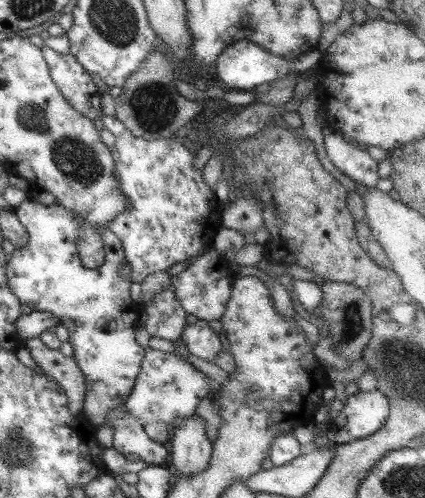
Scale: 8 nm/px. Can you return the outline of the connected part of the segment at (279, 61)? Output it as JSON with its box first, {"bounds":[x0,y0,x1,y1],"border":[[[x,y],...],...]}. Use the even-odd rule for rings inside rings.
{"bounds":[215,39,323,92],"border":[[[241,39],[232,42],[221,51],[221,54],[215,61],[215,69],[218,77],[233,91],[255,92],[272,81],[284,79],[289,73],[302,74],[303,72],[313,70],[316,65],[321,63],[323,57],[323,53],[318,49],[314,49],[300,54],[293,60],[287,60],[280,56],[272,55],[269,51],[262,49],[255,43]]]}

